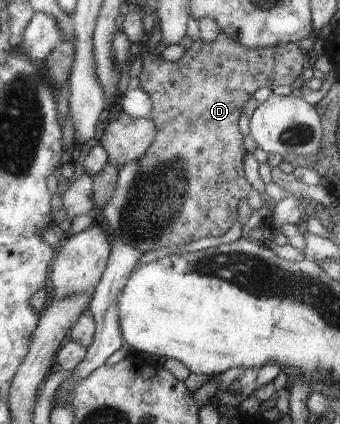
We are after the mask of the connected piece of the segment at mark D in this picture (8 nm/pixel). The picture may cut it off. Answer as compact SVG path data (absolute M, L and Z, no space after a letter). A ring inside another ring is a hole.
M219 32L215 40L211 42L203 42L201 40L193 42L191 46L185 50L183 57L177 61L171 62L165 60L161 54L153 54L147 52L143 56L142 71L138 76L139 88L149 94L152 100L152 109L150 110L150 119L157 124L157 140L153 142L147 150L145 156L139 160L139 176L129 192L129 200L125 204L123 210L123 218L121 218L121 236L135 246L143 255L145 252L157 250L161 247L179 246L179 244L187 244L193 240L199 240L204 236L219 237L228 230L235 230L235 226L239 226L239 214L243 214L243 202L247 202L247 198L251 198L251 194L255 194L255 182L251 182L251 178L247 178L247 134L243 134L243 110L247 110L247 106L251 106L251 98L255 98L255 93L263 87L281 86L283 84L293 84L297 78L303 78L303 71L308 67L313 67L315 54L310 51L306 44L284 44L283 50L259 50L258 48L250 48L243 46L237 39L231 38L225 32Z

